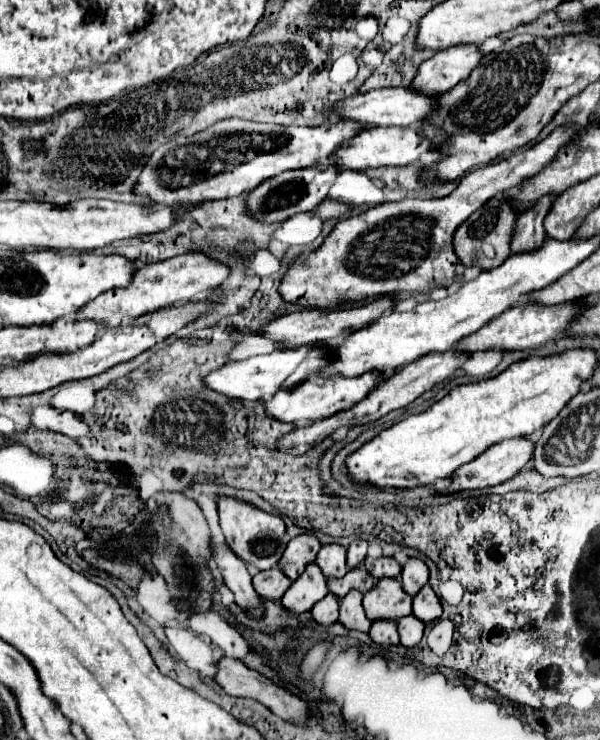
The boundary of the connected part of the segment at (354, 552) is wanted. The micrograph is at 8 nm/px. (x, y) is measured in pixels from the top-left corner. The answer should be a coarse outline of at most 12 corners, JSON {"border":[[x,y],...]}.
{"border":[[353,540],[347,548],[349,568],[359,566],[367,556],[367,540]]}

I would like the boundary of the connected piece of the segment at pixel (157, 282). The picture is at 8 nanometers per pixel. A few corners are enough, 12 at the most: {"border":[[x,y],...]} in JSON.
{"border":[[201,250],[137,268],[77,312],[107,328],[209,298],[231,268]]}

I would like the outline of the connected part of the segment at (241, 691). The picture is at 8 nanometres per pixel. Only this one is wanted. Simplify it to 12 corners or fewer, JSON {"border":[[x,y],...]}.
{"border":[[223,656],[213,680],[231,696],[253,698],[279,718],[305,724],[307,704]]}

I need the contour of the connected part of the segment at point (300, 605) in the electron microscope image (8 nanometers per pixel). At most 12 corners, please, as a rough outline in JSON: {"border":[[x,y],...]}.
{"border":[[315,562],[291,584],[281,604],[307,612],[327,594]]}

